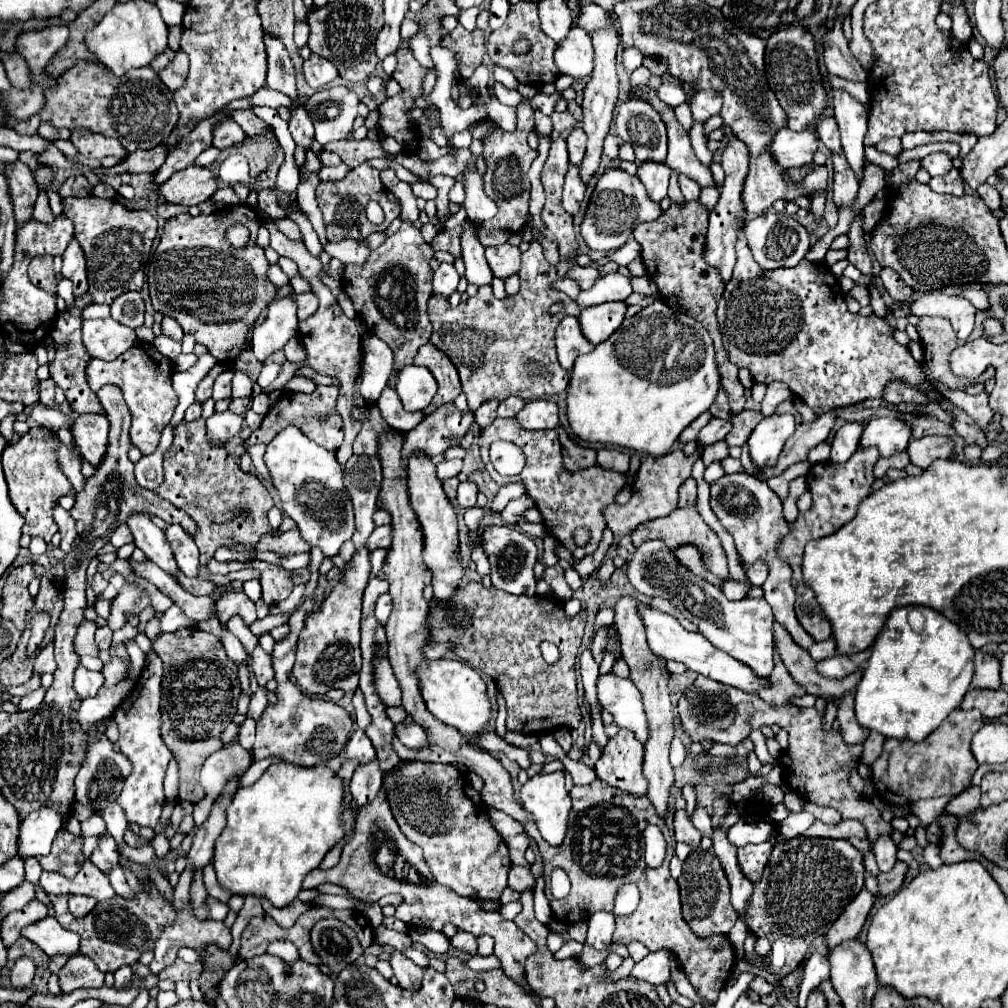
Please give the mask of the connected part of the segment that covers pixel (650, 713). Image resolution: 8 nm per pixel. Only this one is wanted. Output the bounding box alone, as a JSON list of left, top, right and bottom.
[614,597,674,817]

